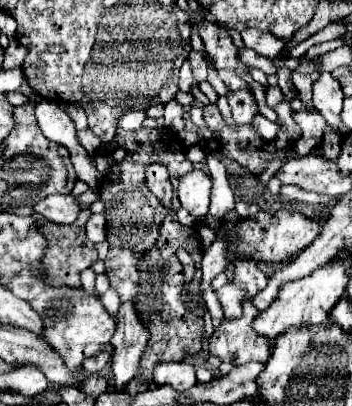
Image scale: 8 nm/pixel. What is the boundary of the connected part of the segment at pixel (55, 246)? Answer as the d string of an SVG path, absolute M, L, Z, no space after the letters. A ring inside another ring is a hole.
M83 210L81 218L77 218L77 222L73 222L69 226L41 222L41 232L49 238L49 250L45 252L45 268L43 270L49 276L47 282L53 282L53 286L61 286L61 284L69 284L75 288L81 286L79 274L97 262L95 244L91 240L87 240L87 236L85 236L85 222L89 220L89 216L91 216L91 210Z

